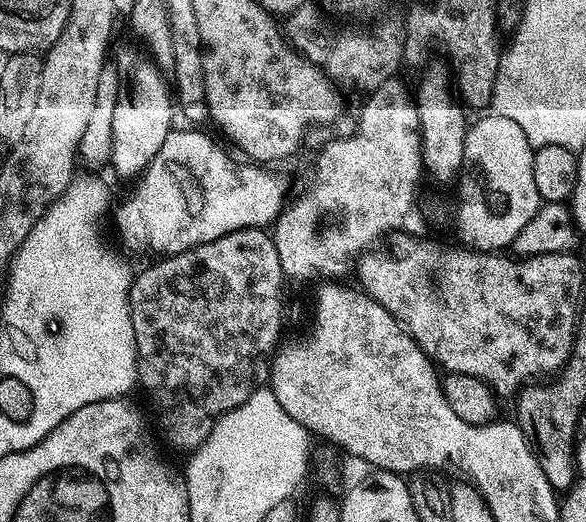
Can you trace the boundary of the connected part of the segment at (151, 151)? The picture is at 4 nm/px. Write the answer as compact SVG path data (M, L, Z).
M128 54L124 59L119 59L120 87L118 88L118 104L114 104L114 120L112 121L112 133L110 135L110 155L112 154L112 166L124 178L135 179L143 174L144 169L154 160L158 148L162 148L162 140L166 140L169 130L173 129L172 106L174 110L174 98L167 86L162 82L163 78L143 57L135 58Z

